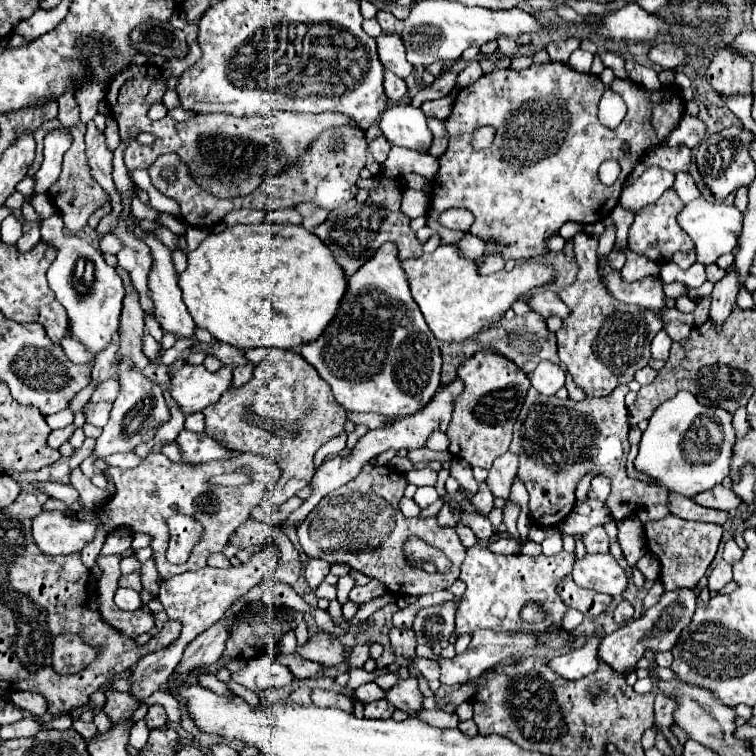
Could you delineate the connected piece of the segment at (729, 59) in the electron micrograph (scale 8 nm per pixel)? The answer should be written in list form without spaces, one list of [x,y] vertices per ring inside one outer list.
[[[720,48],[714,54],[706,78],[722,96],[752,94],[752,64],[732,50]]]

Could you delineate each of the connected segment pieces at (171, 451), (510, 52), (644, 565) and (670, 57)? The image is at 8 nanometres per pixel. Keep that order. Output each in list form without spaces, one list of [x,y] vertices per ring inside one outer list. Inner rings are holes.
[[[176,442],[166,444],[166,446],[162,448],[162,454],[166,454],[172,462],[178,462],[178,464],[184,464],[184,466],[196,466],[196,464],[192,464],[192,462],[186,462],[186,460],[180,456],[180,446],[176,446]]]
[[[504,36],[498,40],[498,50],[500,50],[500,54],[506,54],[508,58],[514,58],[520,54],[520,46],[514,40],[508,40]]]
[[[650,552],[644,554],[644,556],[638,560],[636,568],[638,568],[648,580],[658,580],[658,576],[660,576],[660,562],[658,562],[658,558],[652,556]]]
[[[664,42],[664,44],[654,44],[648,52],[648,58],[668,70],[674,70],[680,62],[686,62],[686,50],[678,44]]]

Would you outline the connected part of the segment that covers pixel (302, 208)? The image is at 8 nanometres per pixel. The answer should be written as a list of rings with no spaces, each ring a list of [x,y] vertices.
[[[312,202],[298,204],[298,206],[296,206],[296,210],[302,214],[302,218],[304,218],[302,226],[304,226],[306,230],[314,230],[318,224],[322,224],[322,222],[328,218],[328,210],[318,208],[318,206],[316,206],[316,204],[312,204]]]

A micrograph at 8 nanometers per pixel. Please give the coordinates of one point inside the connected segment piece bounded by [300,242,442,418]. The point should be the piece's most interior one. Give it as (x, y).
(378, 355)

